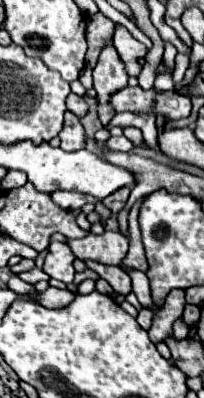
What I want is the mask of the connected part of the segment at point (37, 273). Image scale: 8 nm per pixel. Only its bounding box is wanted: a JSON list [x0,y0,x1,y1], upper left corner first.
[18,268,50,284]

